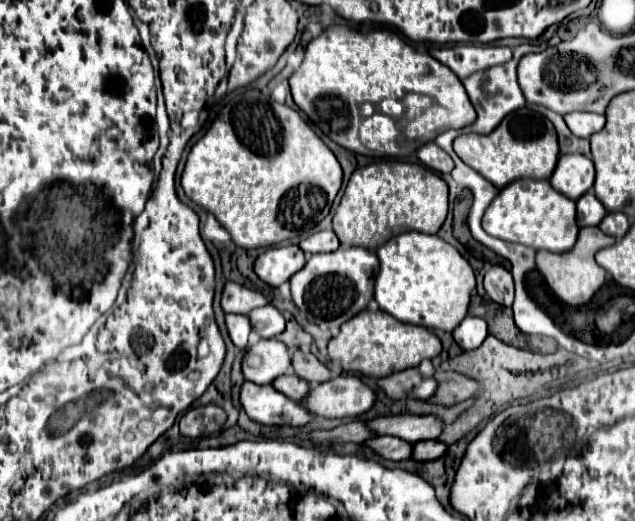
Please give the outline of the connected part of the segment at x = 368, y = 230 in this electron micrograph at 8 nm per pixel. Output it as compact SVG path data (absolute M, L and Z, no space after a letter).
M381 161L357 169L333 217L333 231L343 245L377 251L391 237L405 231L437 233L447 217L447 183L425 165Z

